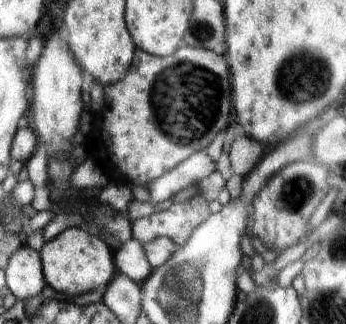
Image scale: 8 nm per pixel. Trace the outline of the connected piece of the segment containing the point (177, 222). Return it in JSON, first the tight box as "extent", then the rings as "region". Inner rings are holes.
{"extent":[131,193,210,248],"region":[[[200,193],[187,203],[174,203],[166,211],[131,220],[133,238],[143,244],[159,238],[169,238],[180,248],[187,243],[195,227],[207,221],[210,214],[208,201]]]}

